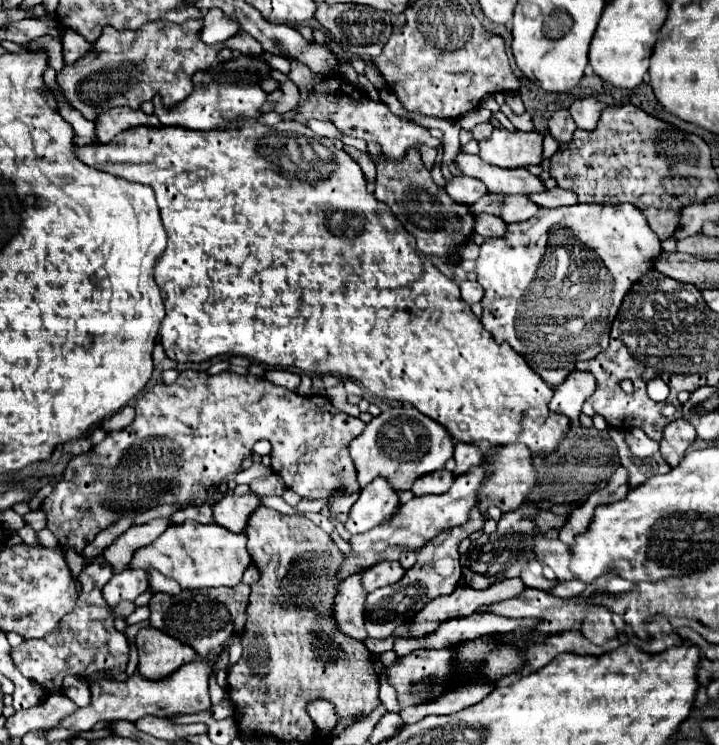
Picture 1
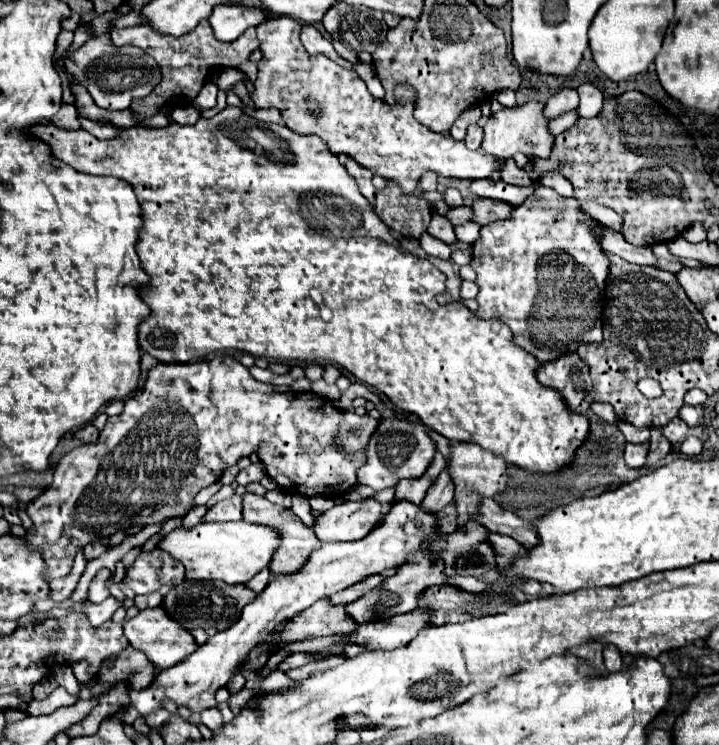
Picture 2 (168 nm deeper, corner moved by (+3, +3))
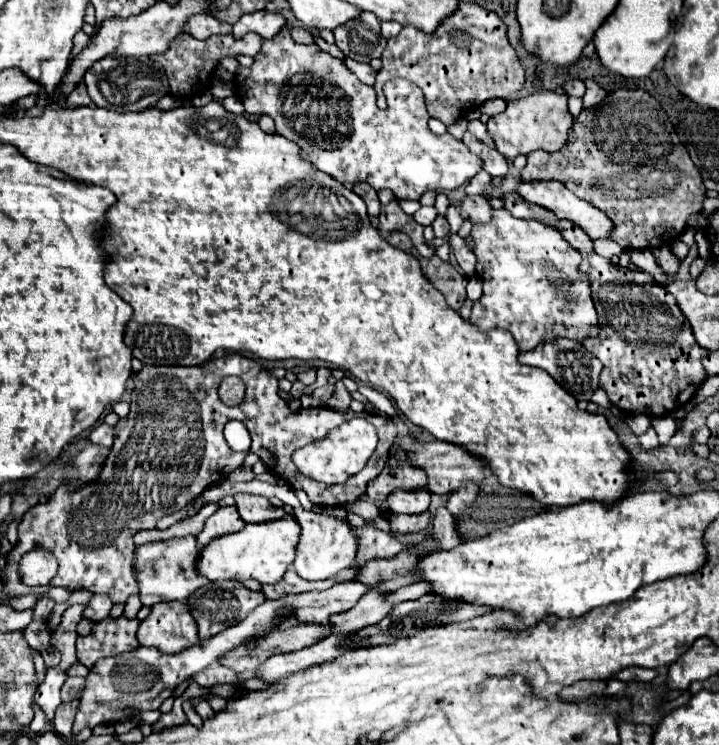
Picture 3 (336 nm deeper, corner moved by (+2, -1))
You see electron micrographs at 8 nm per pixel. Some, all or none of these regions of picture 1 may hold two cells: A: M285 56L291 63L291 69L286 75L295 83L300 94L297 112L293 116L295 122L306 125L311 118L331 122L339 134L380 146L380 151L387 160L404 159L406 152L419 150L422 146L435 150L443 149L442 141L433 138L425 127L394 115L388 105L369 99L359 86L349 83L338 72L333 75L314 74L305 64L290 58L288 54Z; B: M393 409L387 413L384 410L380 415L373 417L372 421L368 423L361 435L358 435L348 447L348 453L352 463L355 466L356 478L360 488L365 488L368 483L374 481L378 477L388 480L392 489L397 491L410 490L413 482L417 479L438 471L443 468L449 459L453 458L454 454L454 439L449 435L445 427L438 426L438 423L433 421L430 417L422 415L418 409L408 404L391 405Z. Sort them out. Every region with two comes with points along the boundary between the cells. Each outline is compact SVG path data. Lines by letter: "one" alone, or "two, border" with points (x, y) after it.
A: one
B: one

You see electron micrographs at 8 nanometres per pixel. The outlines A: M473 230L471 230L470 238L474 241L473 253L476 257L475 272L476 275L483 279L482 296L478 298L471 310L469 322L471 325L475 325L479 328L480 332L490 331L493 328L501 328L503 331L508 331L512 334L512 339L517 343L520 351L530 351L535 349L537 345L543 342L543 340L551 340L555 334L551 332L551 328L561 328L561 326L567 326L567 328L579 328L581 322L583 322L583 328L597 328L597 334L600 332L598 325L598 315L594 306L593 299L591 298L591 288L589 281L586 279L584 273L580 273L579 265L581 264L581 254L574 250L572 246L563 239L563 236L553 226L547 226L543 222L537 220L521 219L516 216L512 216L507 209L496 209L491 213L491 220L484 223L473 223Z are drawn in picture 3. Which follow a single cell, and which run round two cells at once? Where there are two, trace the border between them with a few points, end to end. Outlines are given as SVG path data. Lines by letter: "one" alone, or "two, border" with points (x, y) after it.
A: one

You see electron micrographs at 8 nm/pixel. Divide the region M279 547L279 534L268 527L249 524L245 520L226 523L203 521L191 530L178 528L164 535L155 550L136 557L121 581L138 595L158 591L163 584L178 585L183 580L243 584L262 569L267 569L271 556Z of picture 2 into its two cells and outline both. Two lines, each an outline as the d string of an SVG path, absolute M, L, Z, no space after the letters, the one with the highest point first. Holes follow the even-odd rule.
M245 520L226 523L201 522L191 530L178 528L160 539L156 548L168 552L184 569L185 581L221 581L229 585L243 584L262 569L267 569L271 556L279 549L279 534Z
M159 548L140 553L125 574L121 581L138 595L158 591L163 584L178 585L184 580L182 564Z

